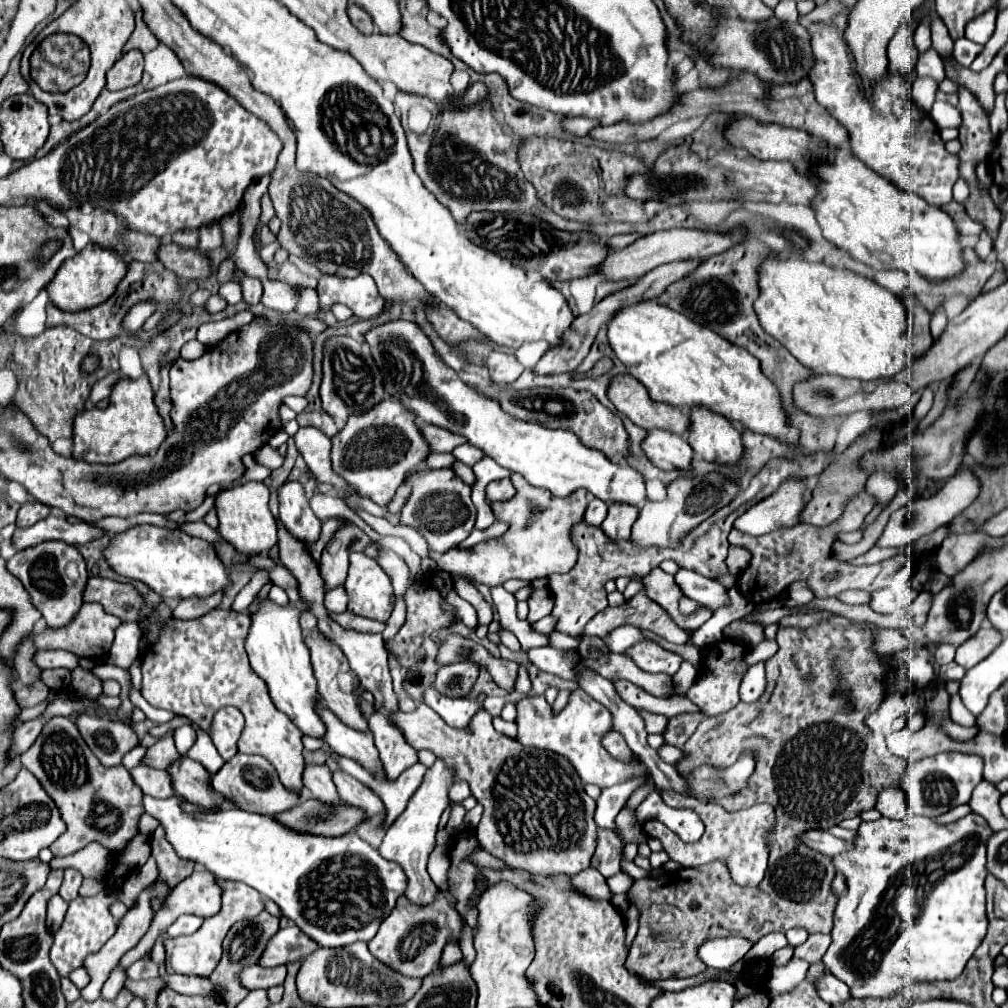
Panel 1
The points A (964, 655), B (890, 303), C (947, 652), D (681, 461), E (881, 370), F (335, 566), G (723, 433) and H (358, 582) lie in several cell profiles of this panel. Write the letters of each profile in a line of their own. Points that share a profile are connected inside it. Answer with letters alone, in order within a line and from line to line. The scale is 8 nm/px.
A
B E
C
D
F
G
H

